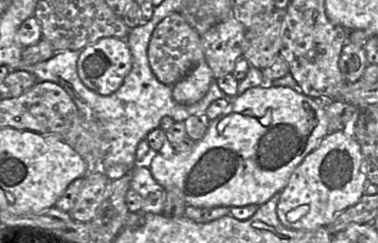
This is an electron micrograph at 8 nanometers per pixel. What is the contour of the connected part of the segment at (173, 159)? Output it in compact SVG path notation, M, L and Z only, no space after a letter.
M265 82L235 96L226 109L210 122L208 130L190 152L165 157L159 152L149 169L165 191L172 191L187 205L200 208L261 206L287 185L294 169L329 133L329 123L323 101L297 92L290 87L271 87Z

